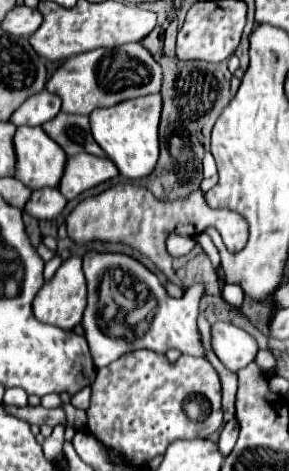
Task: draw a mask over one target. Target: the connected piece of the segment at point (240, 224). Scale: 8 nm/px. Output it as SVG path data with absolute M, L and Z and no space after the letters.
M116 184L104 190L98 196L82 200L66 218L68 236L78 242L86 244L90 240L104 240L104 242L124 242L142 254L146 254L176 286L182 286L182 280L176 276L172 268L172 256L166 252L166 238L170 234L182 236L196 236L202 234L206 226L214 226L220 230L224 242L228 244L230 252L238 252L248 242L248 222L232 212L232 210L214 210L206 204L204 192L192 192L180 200L156 200L156 196L142 186L134 184Z

